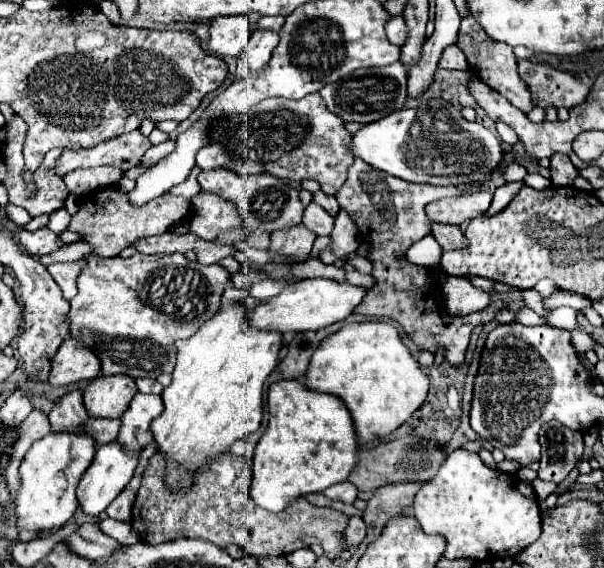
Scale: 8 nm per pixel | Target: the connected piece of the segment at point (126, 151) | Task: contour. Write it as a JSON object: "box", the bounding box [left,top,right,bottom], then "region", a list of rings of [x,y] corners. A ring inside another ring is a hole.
{"box":[55,129,151,177],"region":[[[139,129],[107,139],[95,147],[81,151],[63,151],[57,159],[55,171],[59,177],[81,169],[81,167],[97,167],[97,165],[113,165],[121,171],[135,167],[141,161],[141,155],[151,147],[149,139],[141,135]]]}

